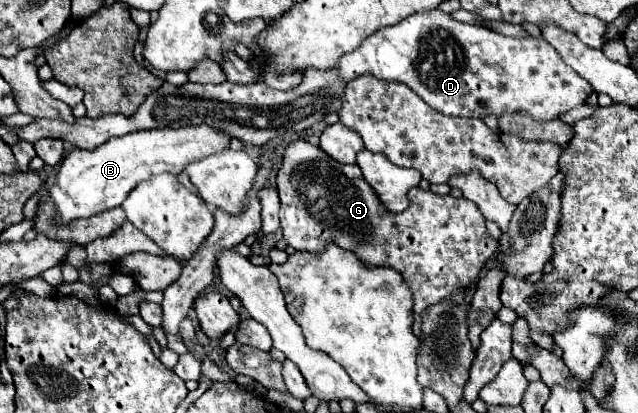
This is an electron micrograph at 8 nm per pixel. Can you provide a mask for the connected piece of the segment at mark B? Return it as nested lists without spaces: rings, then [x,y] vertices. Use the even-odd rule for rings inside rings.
[[[199,125],[179,129],[135,131],[131,135],[109,139],[93,151],[73,149],[69,155],[65,155],[57,173],[57,183],[51,187],[49,195],[55,199],[57,215],[63,219],[63,223],[81,217],[87,219],[107,209],[119,207],[129,195],[129,191],[141,181],[145,181],[149,175],[179,175],[185,165],[229,149],[229,141],[231,137],[227,133],[215,127]]]

